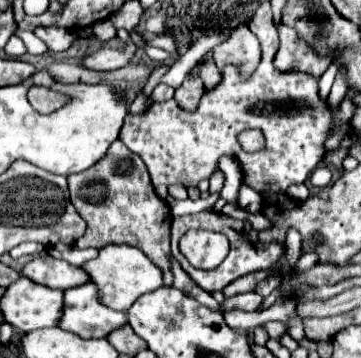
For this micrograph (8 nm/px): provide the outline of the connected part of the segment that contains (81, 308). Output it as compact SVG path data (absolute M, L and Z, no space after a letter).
M94 282L64 292L64 316L60 328L82 338L106 338L112 330L126 324L126 312L104 306Z

